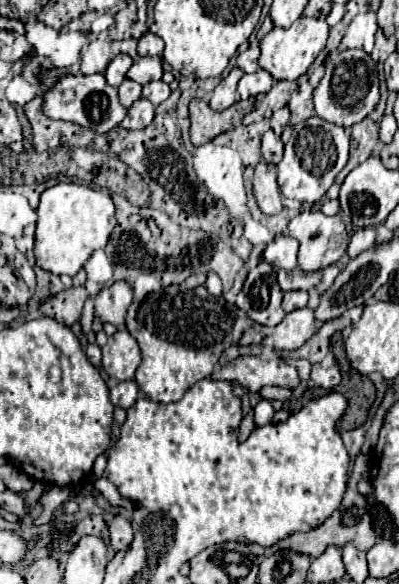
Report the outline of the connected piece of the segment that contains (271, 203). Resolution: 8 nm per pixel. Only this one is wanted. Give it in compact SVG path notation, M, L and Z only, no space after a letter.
M259 162L253 176L253 196L265 214L279 214L281 212L281 190L277 186L277 168L269 162Z

